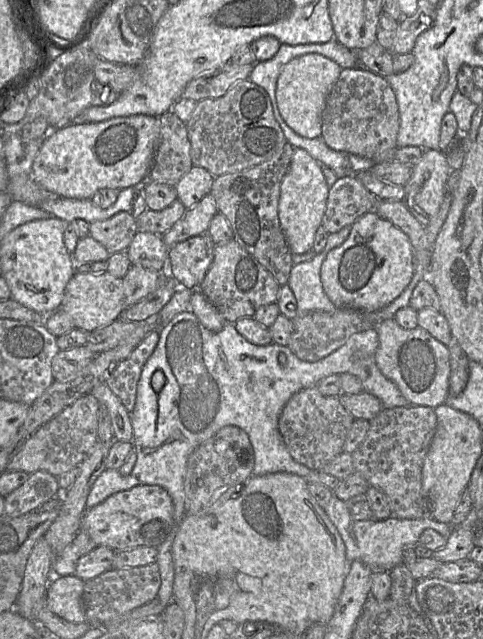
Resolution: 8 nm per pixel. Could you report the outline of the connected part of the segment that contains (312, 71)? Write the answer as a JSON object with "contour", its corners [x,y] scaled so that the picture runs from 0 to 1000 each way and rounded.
{"contour":[[[658,83],[613,89],[586,105],[573,125],[571,156],[584,185],[611,208],[640,218],[667,211],[675,156],[706,110],[696,97]]]}

